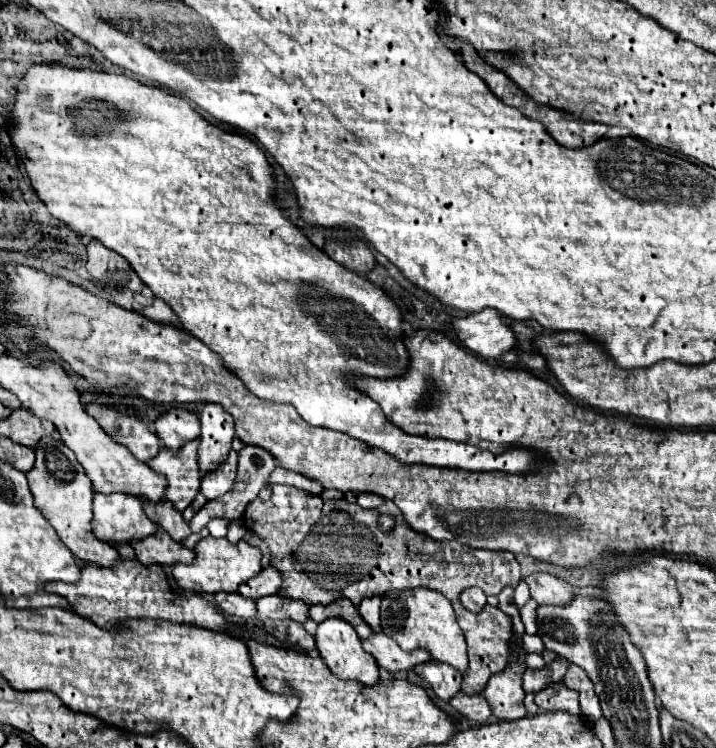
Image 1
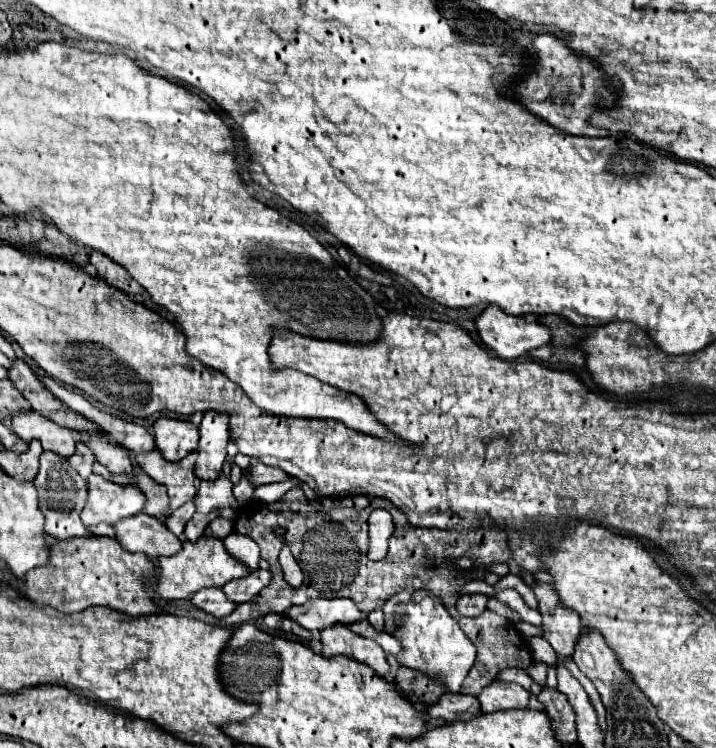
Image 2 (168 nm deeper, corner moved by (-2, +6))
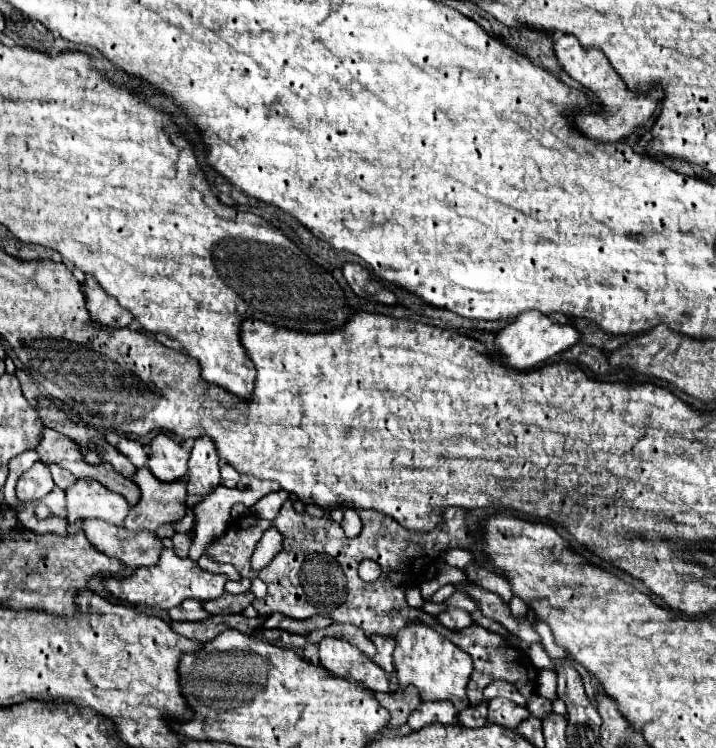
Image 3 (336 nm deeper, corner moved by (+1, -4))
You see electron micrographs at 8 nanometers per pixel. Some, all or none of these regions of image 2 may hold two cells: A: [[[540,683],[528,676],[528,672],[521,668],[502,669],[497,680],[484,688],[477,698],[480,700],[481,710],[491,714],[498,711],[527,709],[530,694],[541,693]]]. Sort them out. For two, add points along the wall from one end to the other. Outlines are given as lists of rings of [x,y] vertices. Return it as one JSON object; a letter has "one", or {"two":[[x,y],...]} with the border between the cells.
{"A":{"two":[[497,680],[502,679],[515,682],[531,693]]}}

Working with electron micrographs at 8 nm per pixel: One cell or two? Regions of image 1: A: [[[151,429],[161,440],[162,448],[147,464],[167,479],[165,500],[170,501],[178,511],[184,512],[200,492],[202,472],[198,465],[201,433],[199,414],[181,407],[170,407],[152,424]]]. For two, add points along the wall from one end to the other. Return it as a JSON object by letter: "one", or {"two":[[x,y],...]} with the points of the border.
{"A":{"two":[[198,439],[189,440],[175,452],[162,447]]}}

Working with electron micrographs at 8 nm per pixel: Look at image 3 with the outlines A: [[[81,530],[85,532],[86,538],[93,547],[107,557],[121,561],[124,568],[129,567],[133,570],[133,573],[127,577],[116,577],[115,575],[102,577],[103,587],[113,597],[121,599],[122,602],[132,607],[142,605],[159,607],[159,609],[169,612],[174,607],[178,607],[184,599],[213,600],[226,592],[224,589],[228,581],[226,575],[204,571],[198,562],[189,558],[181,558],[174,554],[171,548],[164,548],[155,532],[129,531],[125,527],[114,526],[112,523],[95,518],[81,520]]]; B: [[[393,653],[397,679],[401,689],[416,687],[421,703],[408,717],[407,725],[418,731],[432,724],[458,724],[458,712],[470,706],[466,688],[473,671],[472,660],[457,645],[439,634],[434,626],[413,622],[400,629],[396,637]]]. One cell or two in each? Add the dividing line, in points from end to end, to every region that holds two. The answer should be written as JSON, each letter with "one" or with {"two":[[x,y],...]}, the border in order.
{"A":{"two":[[164,548],[160,552],[155,564],[141,566],[133,570]]},"B":{"two":[[421,702],[445,699],[458,711]]}}

